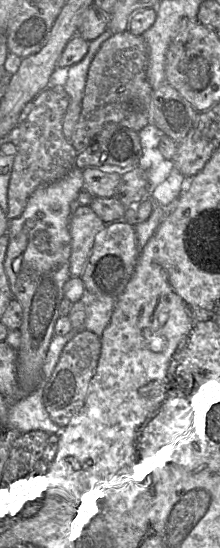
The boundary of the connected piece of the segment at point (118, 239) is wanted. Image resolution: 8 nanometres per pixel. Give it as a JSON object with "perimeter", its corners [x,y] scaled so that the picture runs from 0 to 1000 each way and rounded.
{"perimeter":[[[514,405],[455,422],[427,440],[414,464],[368,504],[395,533],[427,542],[505,540],[532,546],[600,507],[636,456],[609,414],[568,405]]]}

